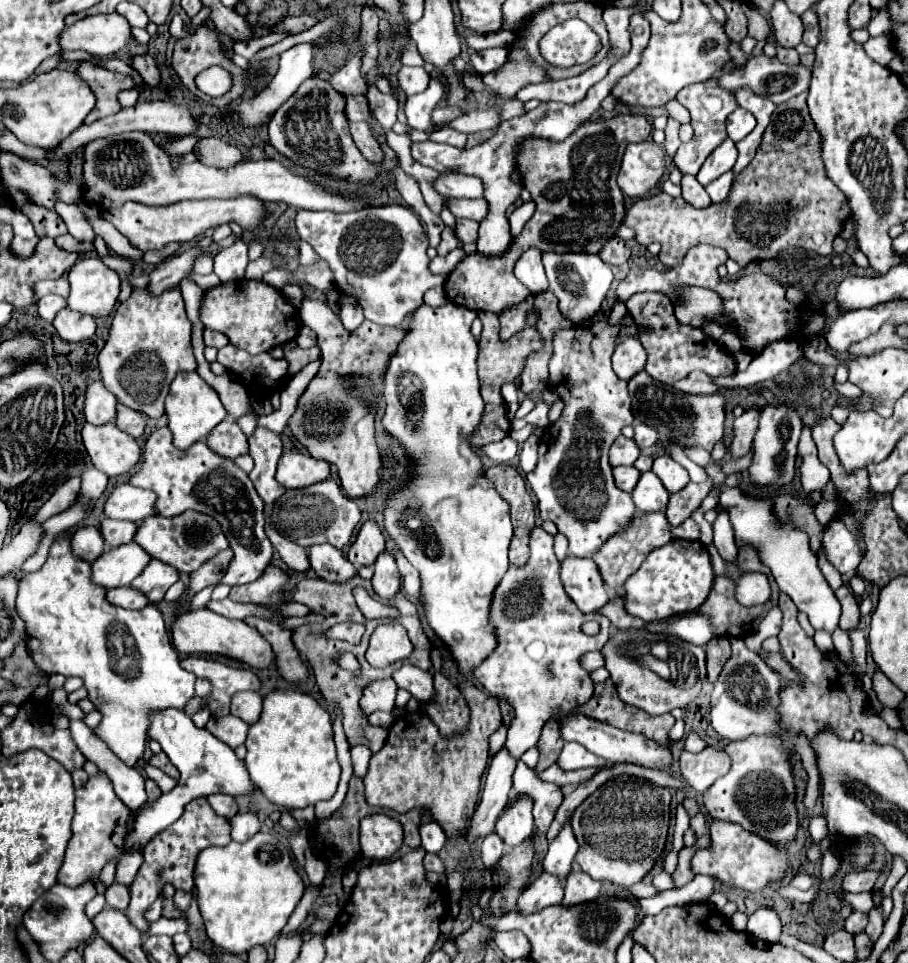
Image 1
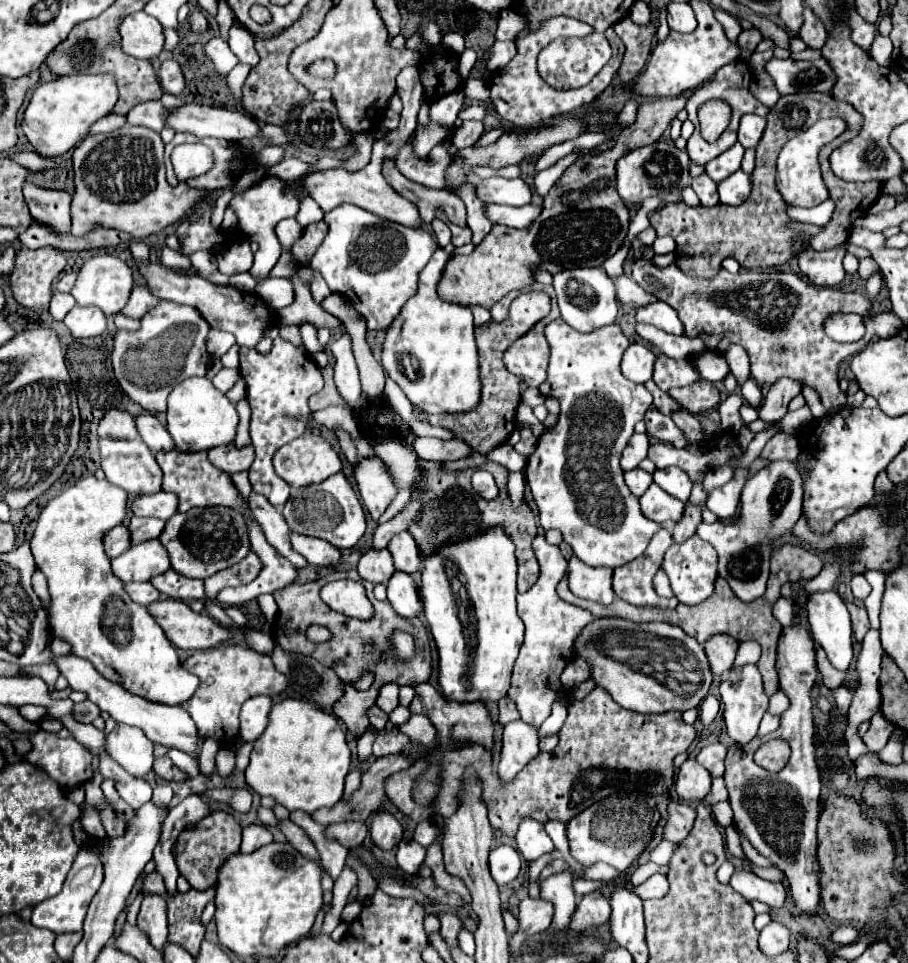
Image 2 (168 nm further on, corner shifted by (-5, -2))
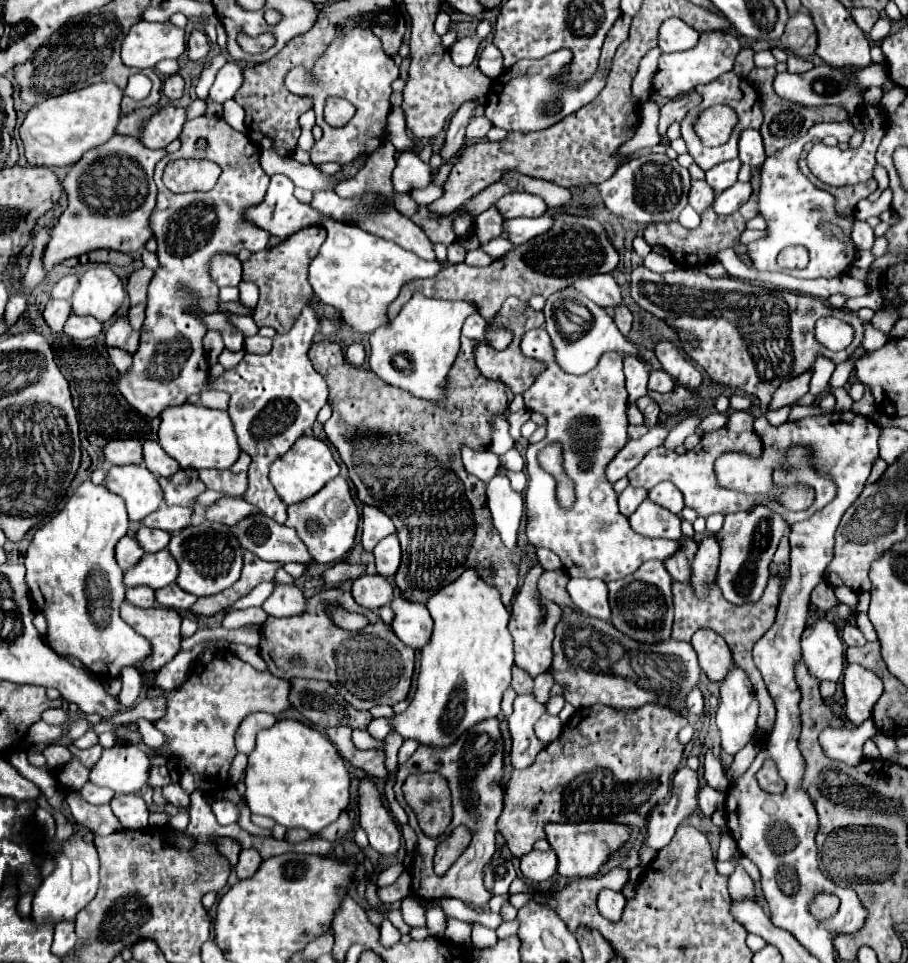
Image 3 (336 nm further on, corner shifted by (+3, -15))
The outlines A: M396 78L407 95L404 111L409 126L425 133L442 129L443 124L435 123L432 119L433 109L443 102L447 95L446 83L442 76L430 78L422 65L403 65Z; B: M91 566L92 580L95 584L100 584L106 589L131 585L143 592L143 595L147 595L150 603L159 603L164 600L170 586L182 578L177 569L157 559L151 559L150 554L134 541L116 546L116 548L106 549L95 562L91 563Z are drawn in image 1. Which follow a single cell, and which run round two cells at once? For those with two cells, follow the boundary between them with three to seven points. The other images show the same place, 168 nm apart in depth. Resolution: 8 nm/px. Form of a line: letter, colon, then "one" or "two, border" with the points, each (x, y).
A: two, border (430, 78), (423, 91), (407, 97)
B: two, border (151, 559), (132, 580), (131, 584)

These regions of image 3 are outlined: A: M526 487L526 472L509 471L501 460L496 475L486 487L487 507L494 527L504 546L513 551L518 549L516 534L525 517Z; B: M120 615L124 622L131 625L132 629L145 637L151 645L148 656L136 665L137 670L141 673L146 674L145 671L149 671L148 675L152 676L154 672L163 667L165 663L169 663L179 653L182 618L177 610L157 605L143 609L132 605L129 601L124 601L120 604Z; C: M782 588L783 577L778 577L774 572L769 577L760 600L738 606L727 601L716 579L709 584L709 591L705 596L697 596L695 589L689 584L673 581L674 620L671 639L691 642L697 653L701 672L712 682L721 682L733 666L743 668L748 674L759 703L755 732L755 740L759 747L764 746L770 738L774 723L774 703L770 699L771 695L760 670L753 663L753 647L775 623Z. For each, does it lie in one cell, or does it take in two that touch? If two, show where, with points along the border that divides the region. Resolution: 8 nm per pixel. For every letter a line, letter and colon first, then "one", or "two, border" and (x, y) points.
A: two, border (507, 470), (506, 475), (510, 486), (517, 493), (523, 494)
B: one
C: two, border (691, 641), (691, 636), (701, 626), (711, 628), (727, 644), (735, 665)

